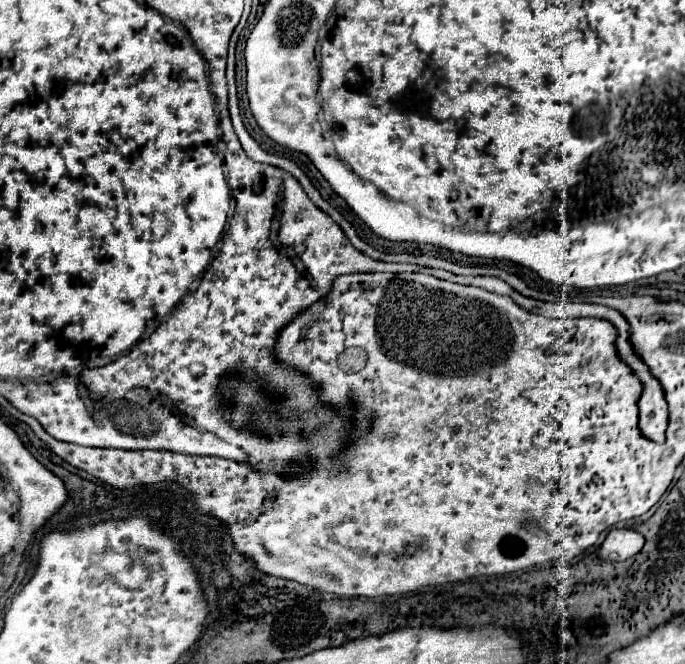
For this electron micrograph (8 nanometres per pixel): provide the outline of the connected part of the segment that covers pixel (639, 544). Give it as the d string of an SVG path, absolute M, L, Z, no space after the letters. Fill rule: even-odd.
M613 528L605 542L599 546L599 558L603 560L627 560L635 556L645 544L645 538L633 528Z

